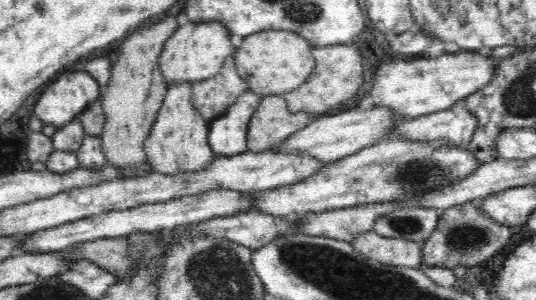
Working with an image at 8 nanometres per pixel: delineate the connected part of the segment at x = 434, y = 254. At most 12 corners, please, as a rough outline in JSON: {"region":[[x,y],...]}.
{"region":[[483,199],[444,210],[423,244],[425,267],[475,267],[510,228]]}

